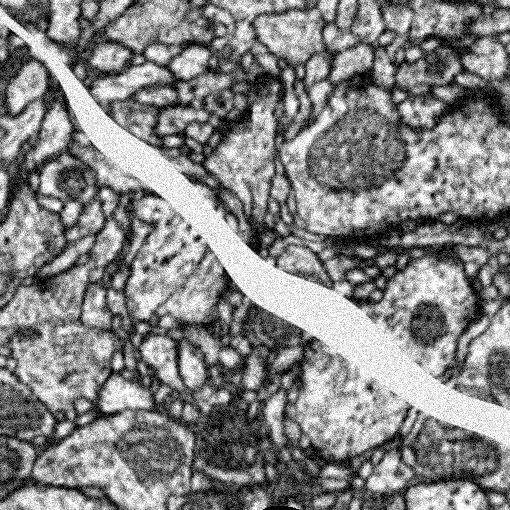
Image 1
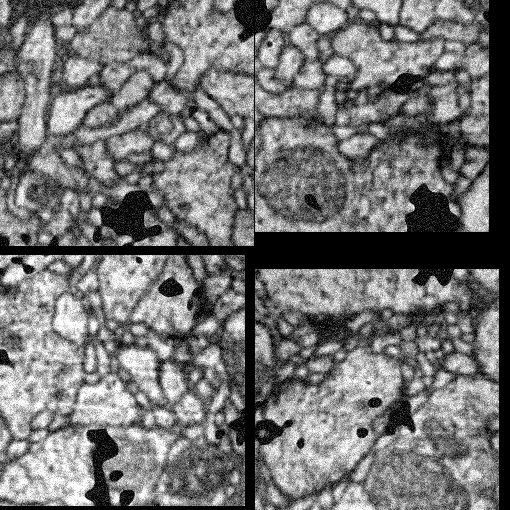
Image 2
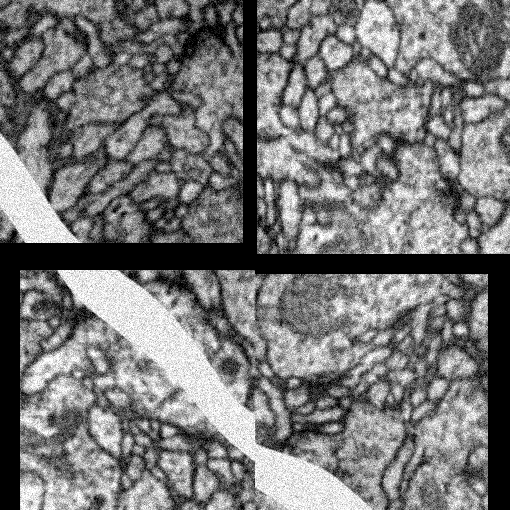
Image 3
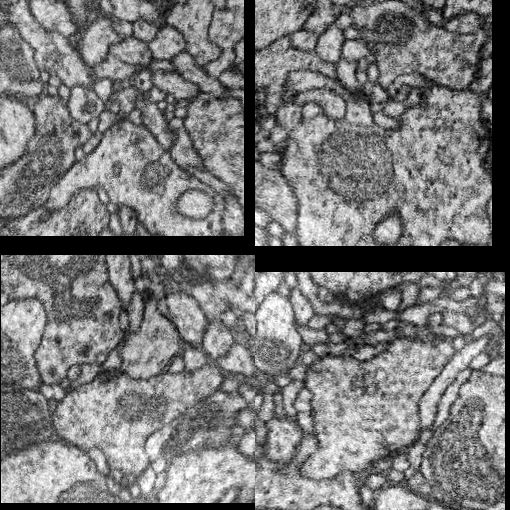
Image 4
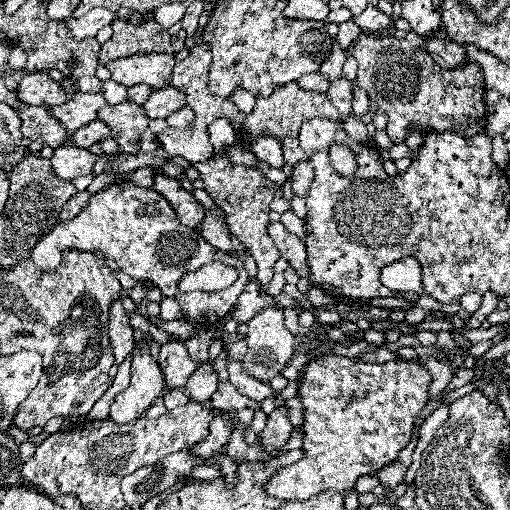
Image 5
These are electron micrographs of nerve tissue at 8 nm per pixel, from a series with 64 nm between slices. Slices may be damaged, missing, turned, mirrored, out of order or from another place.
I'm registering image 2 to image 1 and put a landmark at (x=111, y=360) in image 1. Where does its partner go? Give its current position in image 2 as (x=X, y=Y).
(x=84, y=368)

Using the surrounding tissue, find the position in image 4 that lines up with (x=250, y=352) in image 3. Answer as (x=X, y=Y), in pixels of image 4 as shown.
(x=219, y=190)

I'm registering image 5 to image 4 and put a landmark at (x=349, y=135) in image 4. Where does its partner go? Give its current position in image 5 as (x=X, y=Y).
(x=363, y=189)

